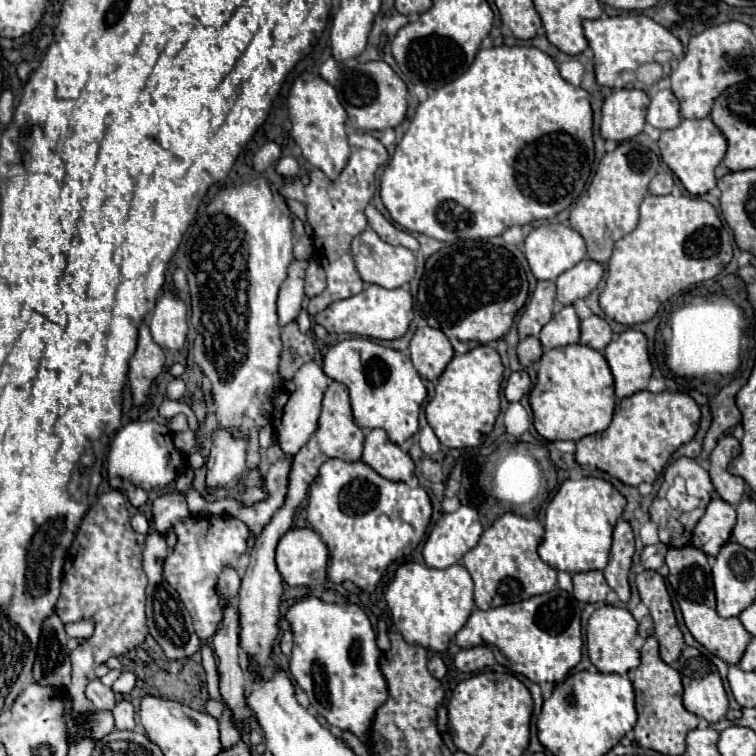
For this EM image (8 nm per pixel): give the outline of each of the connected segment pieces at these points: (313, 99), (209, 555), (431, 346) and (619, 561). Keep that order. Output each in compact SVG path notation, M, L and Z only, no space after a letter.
M302 73L290 89L288 111L290 111L290 121L292 121L292 137L296 145L300 145L304 159L312 167L324 171L328 179L336 181L348 163L350 147L348 147L348 139L344 131L346 111L338 103L334 87L318 75Z
M180 493L158 497L152 505L152 513L154 513L156 531L160 531L162 535L166 533L178 535L178 545L166 557L164 563L164 579L178 591L180 599L184 601L194 621L196 635L202 641L206 641L216 633L218 623L222 621L222 611L218 607L218 597L216 597L218 575L222 573L224 567L238 569L238 559L248 549L250 529L240 519L226 519L218 515L210 515L210 517L190 515L186 507L186 499Z
M434 327L418 329L410 341L412 363L416 371L428 381L436 381L442 375L452 355L454 349L440 329Z
M618 519L614 527L614 543L612 543L612 555L610 561L604 569L604 577L608 585L616 591L620 601L628 603L630 599L630 585L628 585L628 573L632 565L632 555L634 555L634 535L632 527L628 521Z

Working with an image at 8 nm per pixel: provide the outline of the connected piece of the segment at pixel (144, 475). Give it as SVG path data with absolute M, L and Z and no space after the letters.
M132 421L124 425L112 439L108 451L108 477L120 477L132 481L144 491L162 491L176 481L184 471L186 461L172 443L172 433L166 425L154 421Z

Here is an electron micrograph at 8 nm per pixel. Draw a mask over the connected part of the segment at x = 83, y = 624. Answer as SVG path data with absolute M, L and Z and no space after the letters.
M82 619L82 621L74 621L74 623L66 623L66 633L68 637L76 637L76 639L90 639L94 633L94 621L92 619Z

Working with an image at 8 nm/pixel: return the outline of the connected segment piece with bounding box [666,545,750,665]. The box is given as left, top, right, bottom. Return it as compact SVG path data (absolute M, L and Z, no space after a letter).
M682 547L682 549L668 549L666 555L666 565L670 569L668 581L676 593L676 599L680 603L686 627L694 635L694 639L704 645L710 653L720 657L722 661L730 665L738 665L746 645L750 643L750 633L742 627L738 617L720 617L716 613L716 597L714 597L714 583L712 583L712 573L710 573L710 563L708 555L698 549L698 547Z

